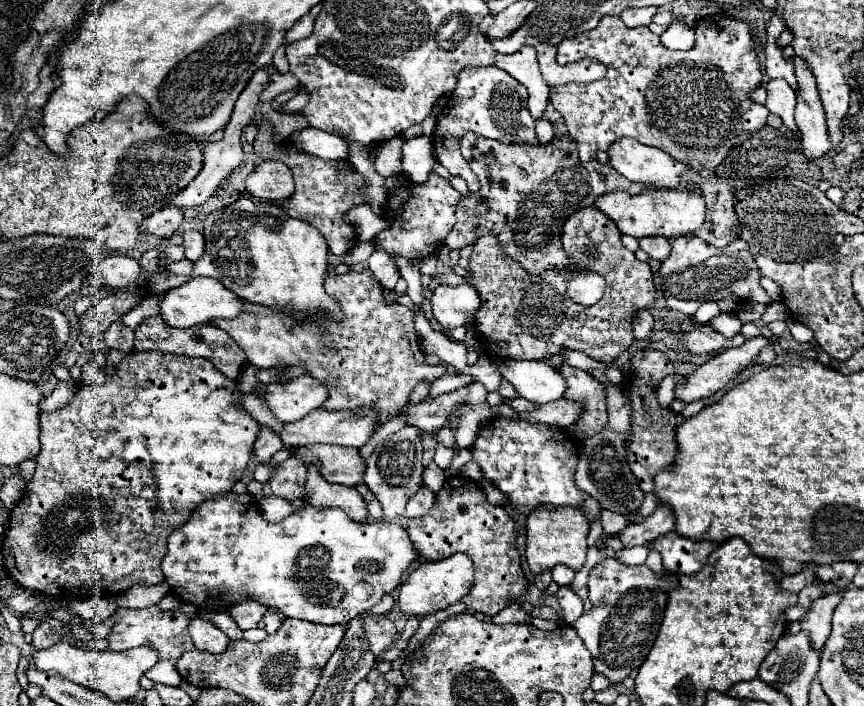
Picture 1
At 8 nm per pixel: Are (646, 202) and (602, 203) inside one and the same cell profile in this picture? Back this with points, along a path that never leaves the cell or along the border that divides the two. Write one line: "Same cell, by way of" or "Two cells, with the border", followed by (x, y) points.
Same cell, by way of (624, 205)

